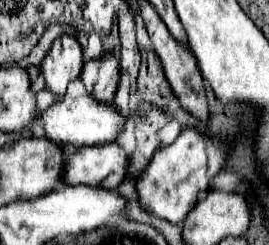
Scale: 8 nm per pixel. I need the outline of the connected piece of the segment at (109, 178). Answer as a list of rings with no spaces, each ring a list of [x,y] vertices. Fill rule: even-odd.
[[[116,142],[82,146],[64,160],[64,184],[70,186],[102,186],[116,190],[126,174],[128,156]]]

